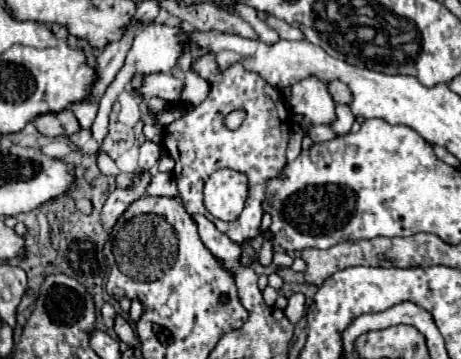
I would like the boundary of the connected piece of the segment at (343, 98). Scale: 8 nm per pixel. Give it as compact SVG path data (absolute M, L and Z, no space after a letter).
M332 81L332 83L328 83L328 91L338 105L350 105L352 103L352 91L348 89L348 85L344 85L340 81Z

